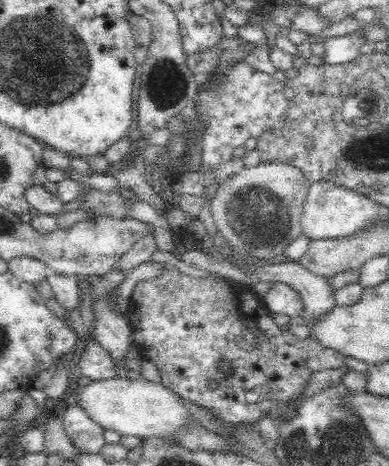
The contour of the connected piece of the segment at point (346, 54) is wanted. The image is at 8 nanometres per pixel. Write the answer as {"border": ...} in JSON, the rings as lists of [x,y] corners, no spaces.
{"border":[[[354,32],[344,36],[329,37],[322,41],[324,53],[323,64],[345,64],[355,60],[359,55],[359,49],[367,42],[363,33]]]}

